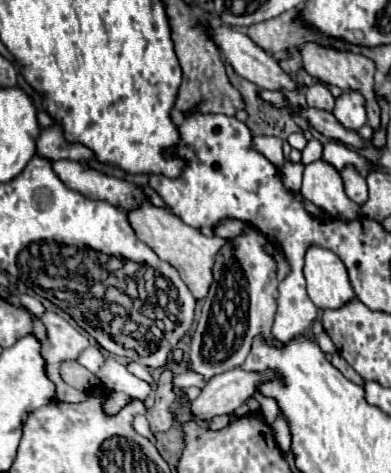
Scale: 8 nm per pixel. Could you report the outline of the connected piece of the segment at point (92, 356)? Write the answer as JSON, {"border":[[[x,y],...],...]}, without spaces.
{"border":[[[85,349],[77,361],[83,365],[97,365],[99,367],[99,365],[103,365],[103,353],[99,349]]]}

